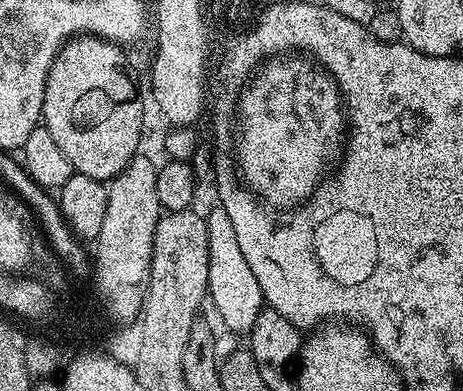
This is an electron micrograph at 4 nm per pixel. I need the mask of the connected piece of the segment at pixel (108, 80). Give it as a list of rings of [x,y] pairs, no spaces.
[[[93,34],[71,38],[59,50],[45,80],[42,125],[47,127],[61,152],[65,152],[76,174],[93,176],[93,180],[104,184],[117,177],[125,164],[140,153],[139,141],[143,138],[143,102],[139,99],[138,88],[127,75],[127,58],[123,50],[122,45],[96,38]]]

